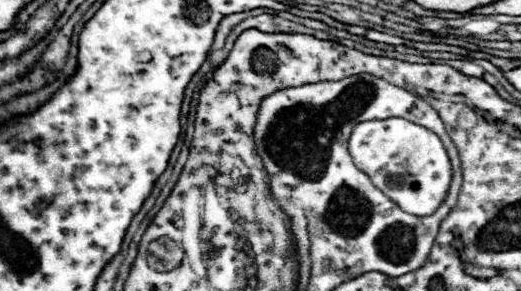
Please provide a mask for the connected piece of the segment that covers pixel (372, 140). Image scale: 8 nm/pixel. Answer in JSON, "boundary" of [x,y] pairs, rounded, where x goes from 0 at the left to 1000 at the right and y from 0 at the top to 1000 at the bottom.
{"boundary":[[[774,405],[697,416],[681,433],[670,474],[670,526],[681,567],[708,601],[747,684],[793,739],[827,739],[854,691],[866,636],[862,540],[846,478]]]}

